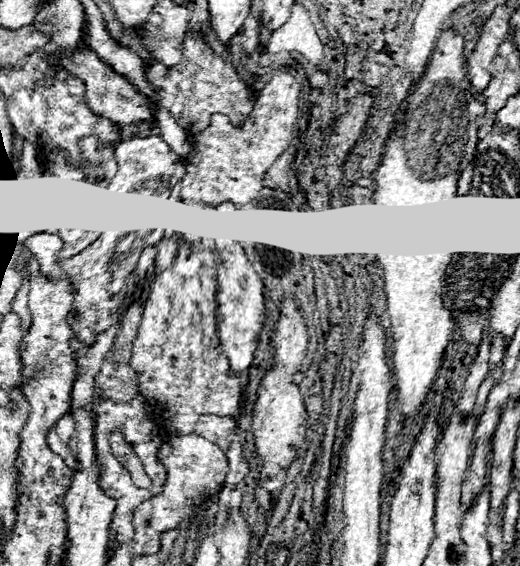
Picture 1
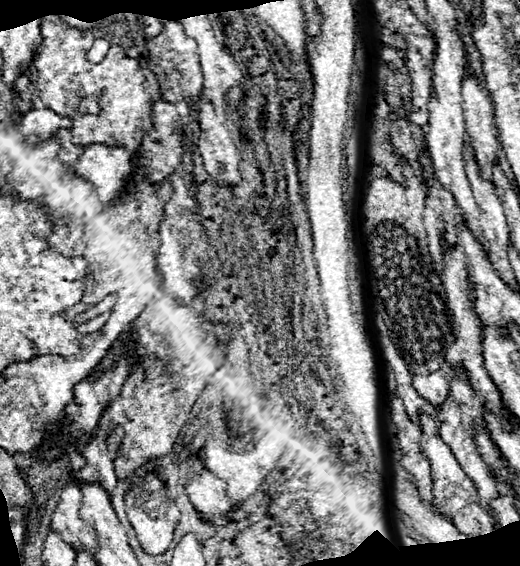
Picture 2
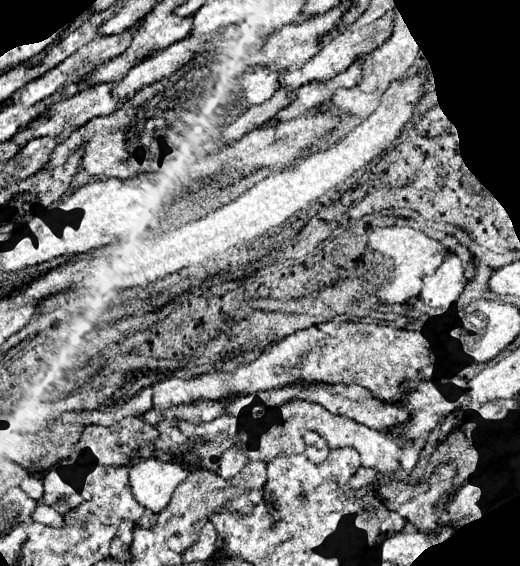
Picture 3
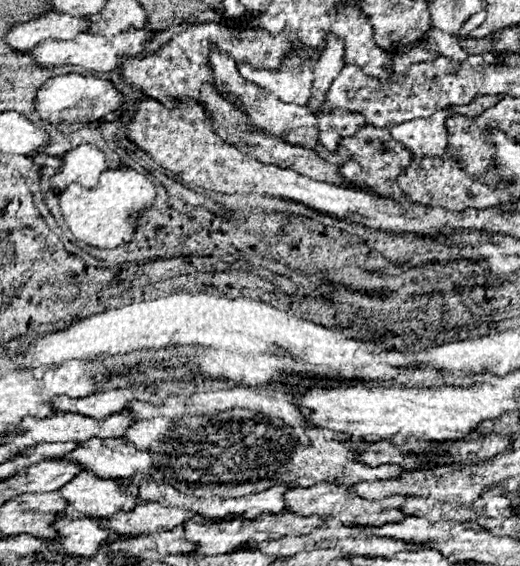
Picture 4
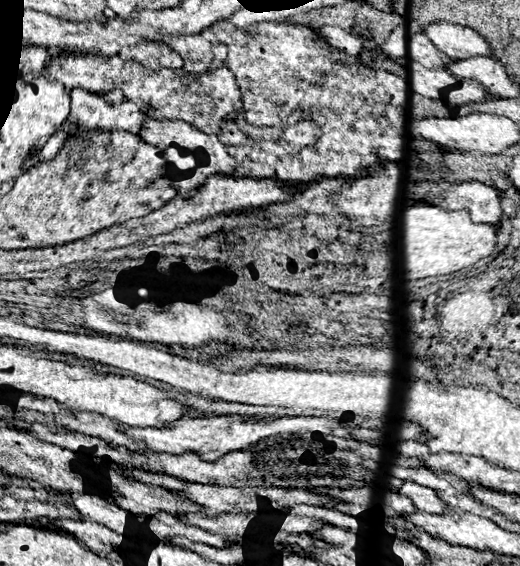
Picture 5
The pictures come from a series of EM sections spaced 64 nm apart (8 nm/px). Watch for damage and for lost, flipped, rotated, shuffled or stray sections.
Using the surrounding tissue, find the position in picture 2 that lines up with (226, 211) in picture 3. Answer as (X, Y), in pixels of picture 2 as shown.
(352, 306)

